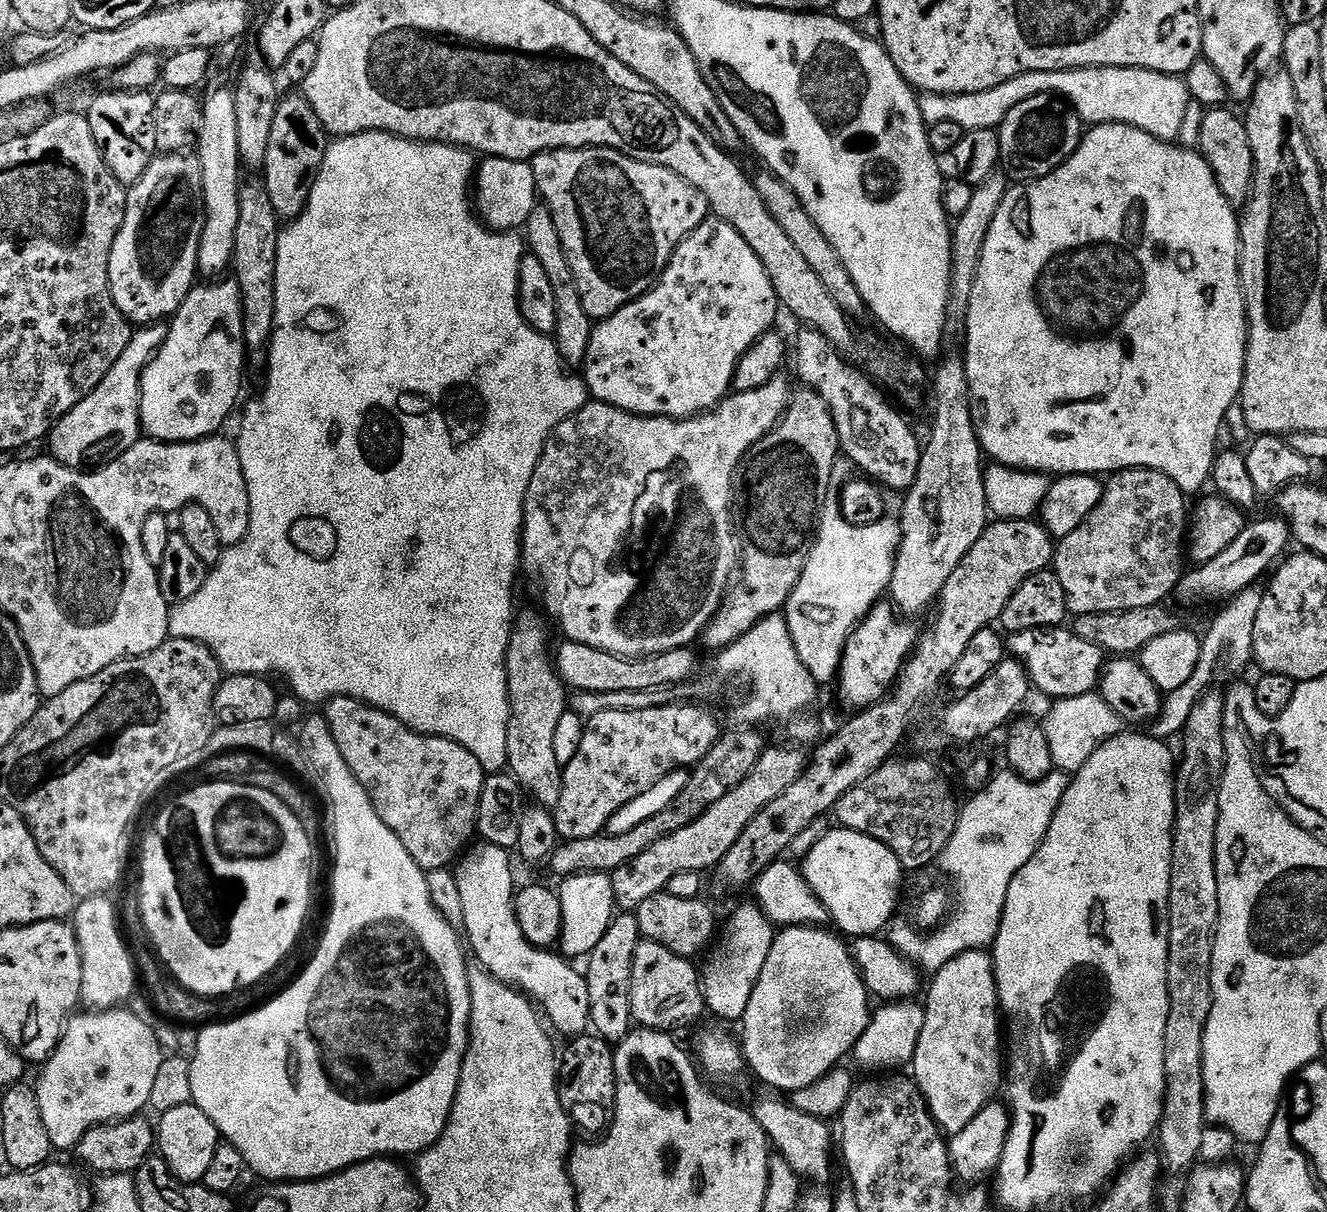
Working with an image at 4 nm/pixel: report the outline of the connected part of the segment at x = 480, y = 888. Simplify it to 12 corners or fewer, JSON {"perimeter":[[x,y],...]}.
{"perimeter":[[476,842],[455,865],[475,963],[575,1038],[587,979],[535,948],[514,907],[507,848]]}

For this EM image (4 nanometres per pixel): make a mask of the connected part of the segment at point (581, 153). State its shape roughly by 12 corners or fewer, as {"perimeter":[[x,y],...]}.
{"perimeter":[[613,148],[533,156],[582,310],[646,295],[710,216]]}

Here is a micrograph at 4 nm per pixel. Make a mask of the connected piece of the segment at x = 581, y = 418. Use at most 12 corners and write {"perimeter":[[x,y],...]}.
{"perimeter":[[784,374],[688,420],[589,402],[526,490],[567,639],[701,639]]}

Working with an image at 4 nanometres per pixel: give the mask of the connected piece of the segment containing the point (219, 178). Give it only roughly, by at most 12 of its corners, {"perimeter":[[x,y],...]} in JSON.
{"perimeter":[[231,87],[202,96],[194,155],[204,225],[196,266],[232,263],[242,183]]}

